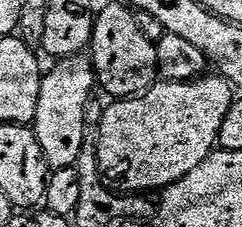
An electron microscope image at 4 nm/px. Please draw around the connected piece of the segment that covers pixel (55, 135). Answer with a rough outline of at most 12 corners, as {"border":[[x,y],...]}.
{"border":[[67,56],[42,77],[32,127],[51,169],[88,143],[94,65]]}

